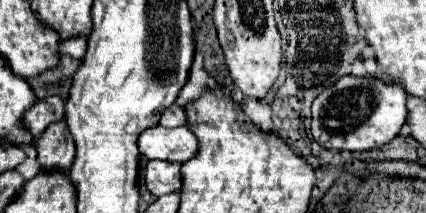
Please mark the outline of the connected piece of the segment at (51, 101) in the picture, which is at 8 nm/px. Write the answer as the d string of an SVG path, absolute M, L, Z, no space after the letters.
M47 96L43 100L37 100L29 110L25 110L23 126L37 140L51 122L63 120L63 112L65 112L65 102L59 96Z

